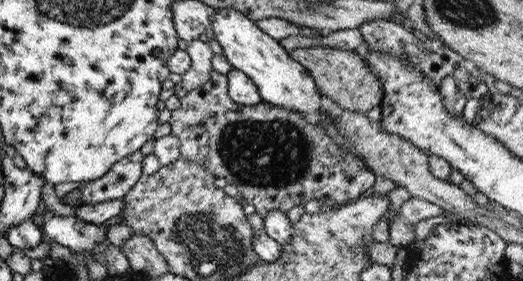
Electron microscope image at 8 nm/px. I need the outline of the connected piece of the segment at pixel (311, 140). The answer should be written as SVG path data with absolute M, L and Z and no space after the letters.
M211 69L208 82L202 87L187 91L178 108L171 110L171 136L178 139L179 156L188 162L202 162L214 178L223 178L226 185L237 187L238 198L245 205L254 206L255 213L263 217L269 210L286 213L292 206L303 206L308 200L318 200L323 209L336 209L352 203L370 193L375 174L365 162L338 149L331 136L310 125L302 115L284 110L267 102L241 105L227 95L225 74Z

